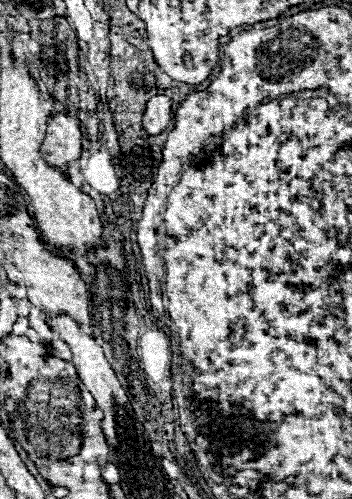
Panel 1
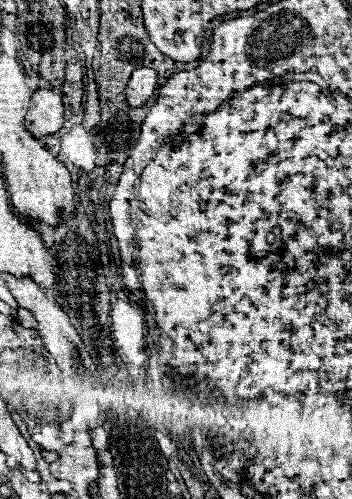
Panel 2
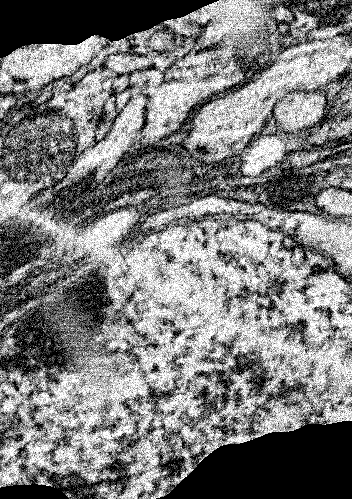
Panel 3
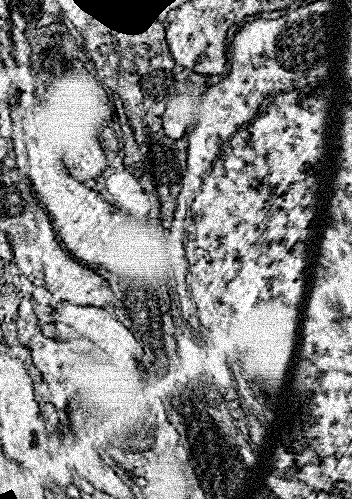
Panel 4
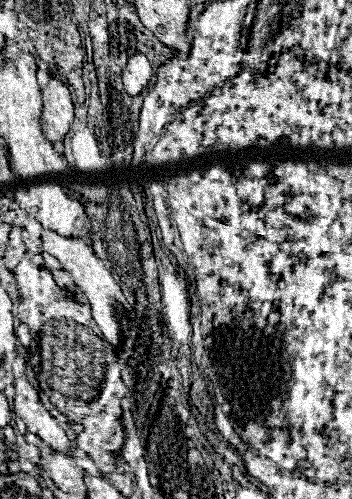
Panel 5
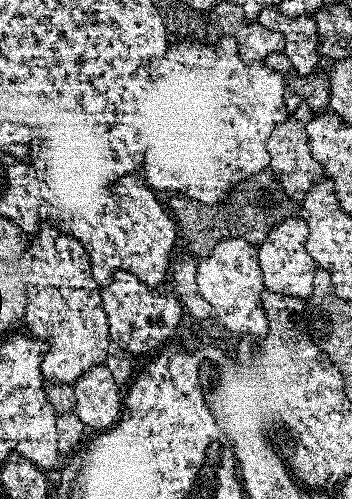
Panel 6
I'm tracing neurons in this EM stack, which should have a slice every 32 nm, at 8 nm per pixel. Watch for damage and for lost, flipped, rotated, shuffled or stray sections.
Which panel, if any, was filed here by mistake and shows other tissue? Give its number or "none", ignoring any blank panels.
6

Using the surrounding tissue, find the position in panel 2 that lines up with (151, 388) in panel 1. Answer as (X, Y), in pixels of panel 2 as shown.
(122, 359)

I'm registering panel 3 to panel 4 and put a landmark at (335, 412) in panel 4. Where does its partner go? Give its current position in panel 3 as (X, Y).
(63, 394)

